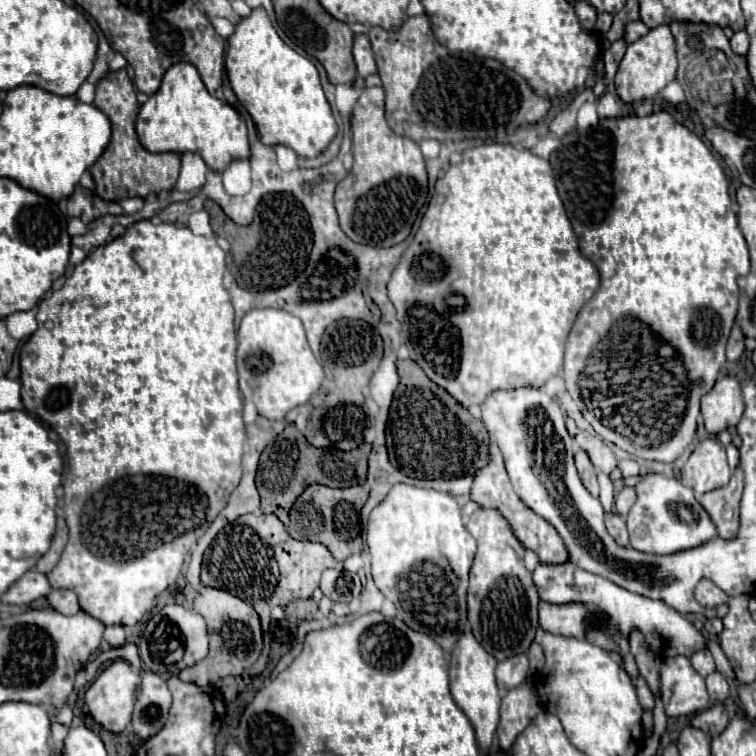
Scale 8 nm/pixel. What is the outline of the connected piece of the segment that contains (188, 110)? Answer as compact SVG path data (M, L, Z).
M176 63L162 79L160 89L140 107L136 133L150 153L198 153L214 171L224 171L232 159L248 159L248 135L244 119L228 103L212 97L194 65Z

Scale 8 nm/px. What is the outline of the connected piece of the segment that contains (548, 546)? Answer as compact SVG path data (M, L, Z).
M492 441L490 443L490 463L480 469L480 473L476 473L472 489L470 489L470 499L476 501L482 509L500 509L500 513L506 517L506 521L512 525L512 531L516 533L516 539L530 551L534 551L540 557L540 563L546 565L560 565L568 561L568 549L564 545L564 539L560 537L560 533L556 531L554 525L550 525L546 519L542 519L540 515L536 515L532 509L528 509L522 499L514 493L512 483L506 475L504 469L504 461L502 461L502 453L498 449L498 445Z

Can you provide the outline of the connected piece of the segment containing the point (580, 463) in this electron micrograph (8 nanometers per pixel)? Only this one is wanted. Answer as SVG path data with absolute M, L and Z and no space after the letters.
M578 449L576 455L574 455L574 459L576 459L576 469L578 469L578 473L580 473L580 479L582 479L584 487L586 487L594 497L598 497L598 479L596 479L596 469L594 469L594 465L592 465L588 453L582 451L582 449Z

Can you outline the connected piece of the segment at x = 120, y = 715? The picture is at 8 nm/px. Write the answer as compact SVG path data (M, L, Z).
M116 659L110 667L106 667L96 677L96 681L86 689L86 695L84 695L84 701L86 701L94 721L98 721L104 729L108 729L112 733L124 731L132 719L132 709L134 709L138 685L140 685L140 675L130 667L128 661Z

